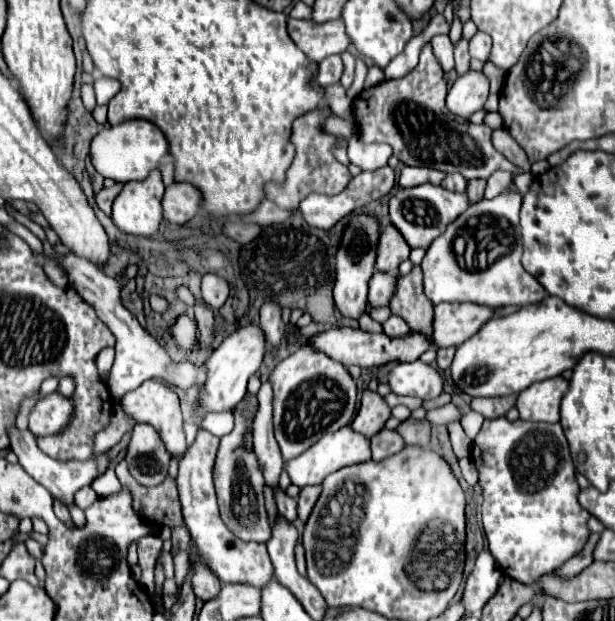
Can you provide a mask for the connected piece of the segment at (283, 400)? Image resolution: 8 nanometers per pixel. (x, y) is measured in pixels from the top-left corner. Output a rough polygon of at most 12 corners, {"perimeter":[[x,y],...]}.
{"perimeter":[[310,346],[280,360],[284,462],[354,418],[356,382]]}

